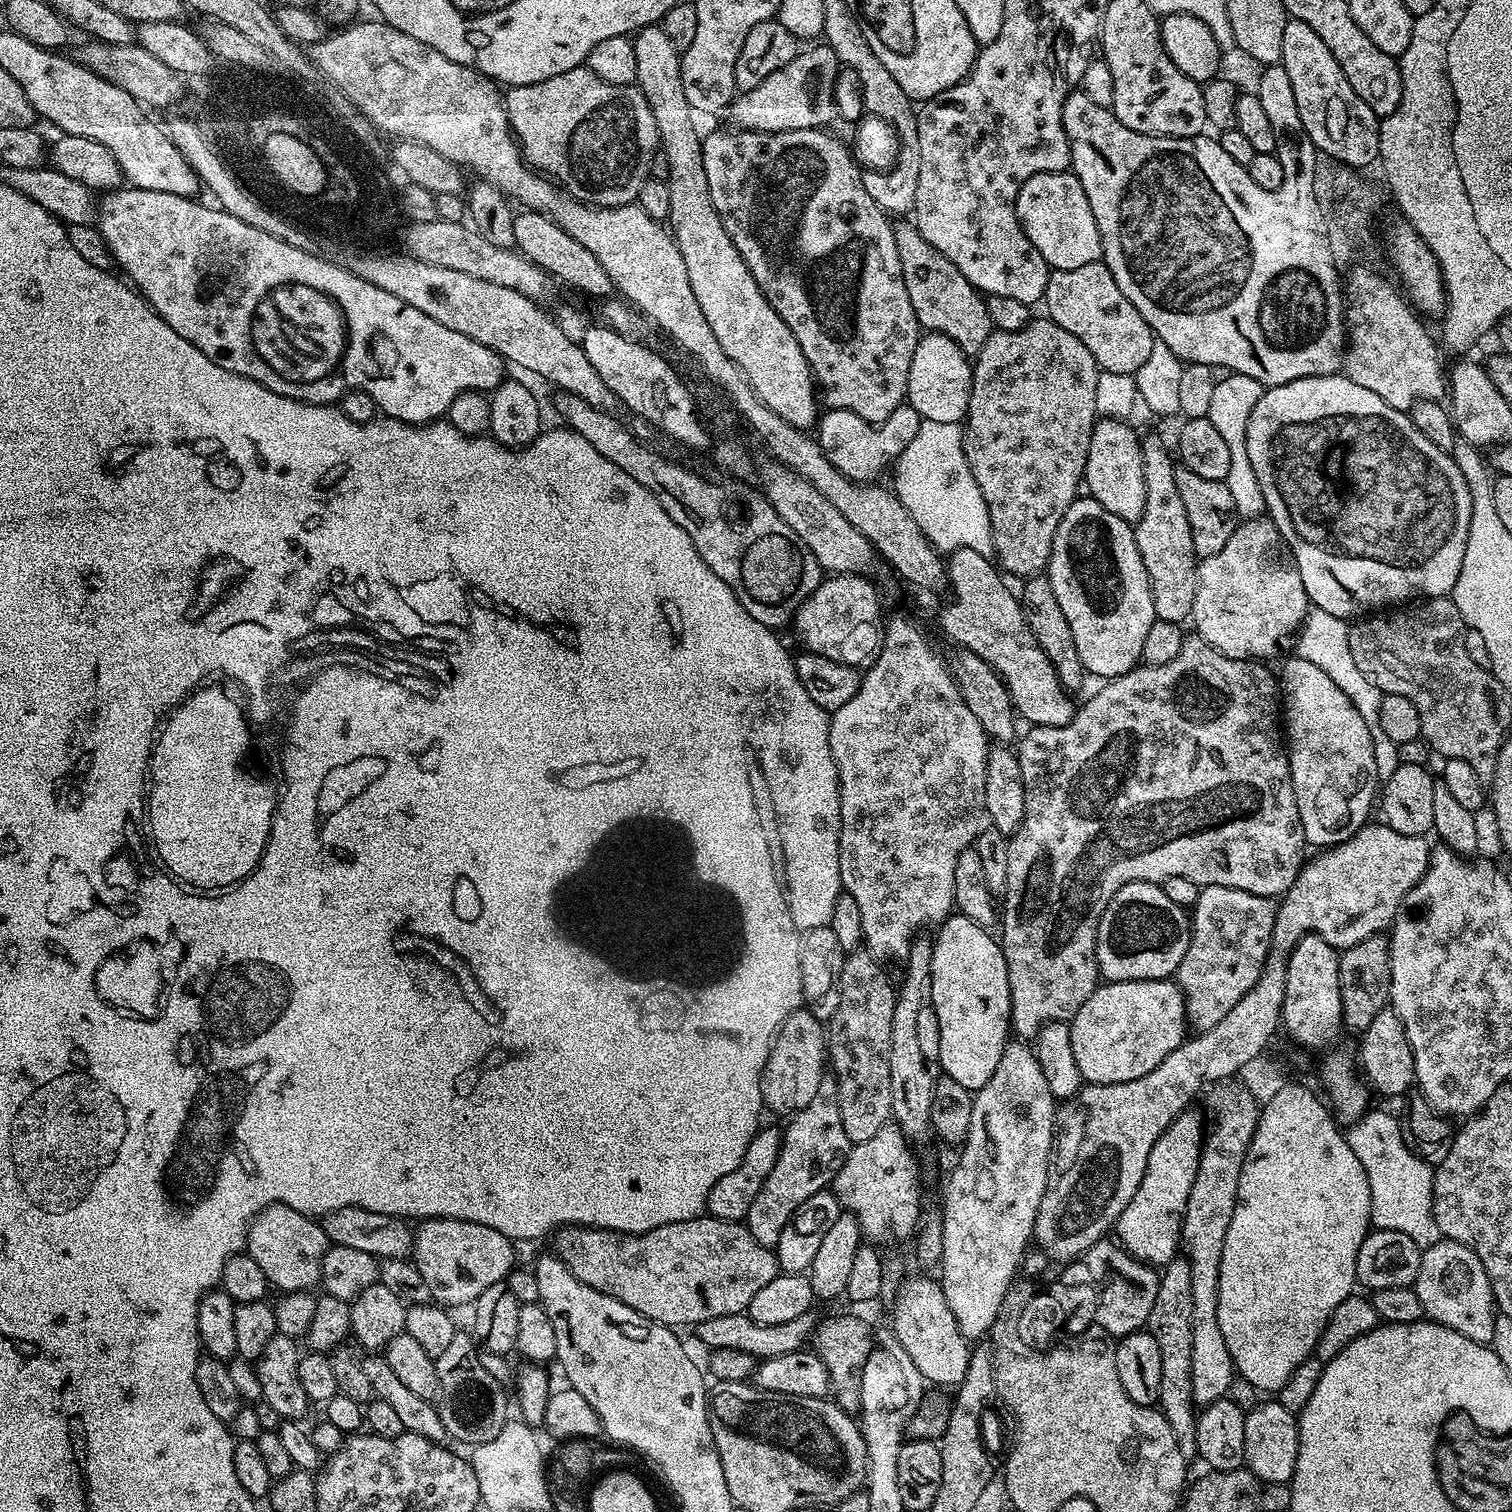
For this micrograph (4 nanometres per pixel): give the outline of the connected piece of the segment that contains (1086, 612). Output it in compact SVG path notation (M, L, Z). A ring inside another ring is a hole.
M1078 498L1058 522L1046 575L1050 586L1054 586L1054 598L1058 598L1062 614L1066 614L1066 622L1070 622L1070 634L1074 634L1074 646L1078 646L1085 673L1111 678L1126 674L1141 663L1142 642L1157 618L1146 566L1142 566L1142 554L1138 554L1136 534L1129 521L1110 514L1097 500Z

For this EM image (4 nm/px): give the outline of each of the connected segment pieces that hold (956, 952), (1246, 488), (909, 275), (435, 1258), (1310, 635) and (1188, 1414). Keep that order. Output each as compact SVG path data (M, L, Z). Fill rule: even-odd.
M959 914L949 915L943 924L939 925L937 936L934 936L932 945L932 998L930 1001L930 1012L936 1015L936 1036L940 1039L940 1069L943 1075L954 1078L958 1086L966 1086L969 1090L975 1090L986 1086L990 1082L990 1074L998 1070L998 1058L1002 1058L1002 1050L1010 1042L1010 1025L1012 1022L1012 1003L1010 1002L1010 982L1006 974L1006 958L1004 951L1000 949L1000 941L989 929L970 922L970 918Z
M1224 374L1219 377L1214 386L1214 394L1210 401L1208 421L1218 430L1218 435L1230 449L1230 474L1227 486L1234 497L1236 515L1240 518L1260 518L1266 509L1262 498L1262 486L1258 486L1258 478L1254 475L1254 466L1250 463L1250 454L1246 451L1246 422L1250 422L1250 413L1258 406L1258 398L1262 398L1265 385L1246 374Z
M904 222L892 225L894 246L898 246L900 273L906 282L906 294L910 294L910 306L914 306L921 327L928 332L944 334L968 356L974 356L994 331L985 297L977 292L962 270L958 270L958 266L946 258L946 254L934 250L934 246L922 238L915 223L900 223Z
M438 1218L421 1220L418 1227L414 1232L410 1256L429 1287L431 1299L441 1306L471 1305L488 1287L505 1283L517 1263L513 1241L498 1234L498 1230L490 1230L490 1226Z
M1319 610L1309 611L1302 627L1299 629L1300 641L1294 648L1295 655L1306 658L1306 662L1314 662L1314 666L1319 668L1326 674L1330 674L1330 678L1334 678L1338 690L1342 690L1342 694L1346 694L1346 698L1350 698L1350 702L1354 702L1354 710L1358 710L1358 714L1362 714L1362 722L1366 722L1366 726L1370 730L1370 738L1374 742L1374 762L1378 762L1378 774L1381 781L1388 780L1390 774L1394 774L1394 770L1398 770L1401 764L1398 758L1398 750L1396 744L1390 742L1390 738L1386 738L1382 726L1378 722L1378 710L1382 706L1382 693L1378 690L1378 686L1374 686L1366 678L1366 674L1362 674L1362 670L1358 670L1358 666L1354 663L1354 654L1350 654L1350 642L1348 641L1349 625L1343 619L1334 614L1326 614Z
M1178 1254L1160 1272L1158 1298L1154 1298L1154 1310L1146 1331L1154 1336L1161 1350L1162 1374L1158 1407L1176 1431L1176 1441L1180 1453L1185 1458L1196 1456L1197 1409L1192 1398L1192 1375L1190 1374L1190 1354L1192 1353L1192 1299L1190 1298L1190 1262Z

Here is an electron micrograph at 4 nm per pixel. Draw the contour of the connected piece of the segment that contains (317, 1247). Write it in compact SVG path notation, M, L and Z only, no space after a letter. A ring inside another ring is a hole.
M271 1204L263 1208L248 1226L246 1254L262 1266L269 1285L281 1288L284 1294L308 1292L319 1285L322 1258L328 1253L330 1241L319 1219L302 1214L285 1204Z

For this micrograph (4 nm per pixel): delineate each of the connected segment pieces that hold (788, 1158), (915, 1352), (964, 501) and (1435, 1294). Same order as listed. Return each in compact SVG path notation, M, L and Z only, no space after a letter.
M828 1074L818 1087L818 1094L800 1112L795 1112L787 1121L788 1129L783 1129L780 1137L778 1158L774 1170L762 1182L758 1198L754 1198L746 1217L746 1227L762 1246L775 1249L782 1230L792 1221L794 1210L814 1194L825 1191L832 1179L842 1170L852 1141L842 1127L842 1109L838 1107L838 1086L836 1077Z
M928 1276L905 1279L891 1308L890 1330L898 1338L898 1342L902 1342L902 1350L910 1354L914 1366L918 1366L925 1381L929 1385L960 1385L966 1374L970 1342L964 1337L962 1330L958 1330L958 1322L954 1322L954 1314L950 1311L946 1294L942 1294L939 1283Z
M921 419L918 434L914 434L914 442L902 450L902 454L894 461L896 468L896 488L894 495L910 510L910 518L918 522L922 534L932 547L944 554L956 552L959 548L969 548L988 554L992 552L992 531L990 530L990 514L986 502L982 498L982 490L978 490L978 482L974 482L974 474L970 474L970 466L964 453L964 430L959 423L932 422Z
M1442 1238L1434 1246L1423 1249L1420 1253L1420 1269L1414 1287L1418 1294L1418 1302L1422 1302L1422 1310L1427 1319L1442 1326L1450 1326L1450 1330L1458 1330L1458 1334L1466 1334L1466 1338L1474 1342L1491 1345L1498 1309L1496 1301L1492 1298L1492 1283L1486 1274L1486 1266L1482 1266L1478 1254L1474 1254L1470 1246L1457 1240Z

